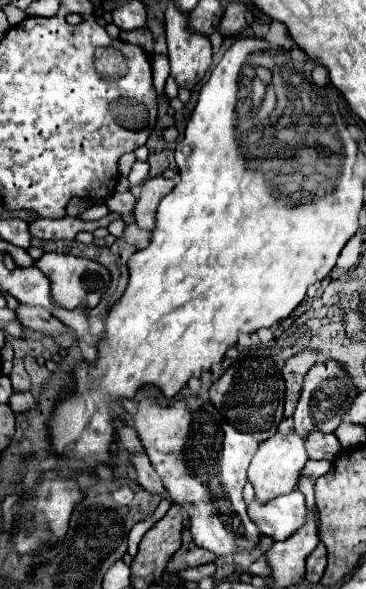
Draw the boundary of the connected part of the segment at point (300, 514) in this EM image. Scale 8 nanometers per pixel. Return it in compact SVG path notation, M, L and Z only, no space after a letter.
M301 491L281 495L265 505L253 501L247 511L251 521L259 527L259 531L273 537L275 541L289 539L299 527L303 527L307 517L305 497Z

